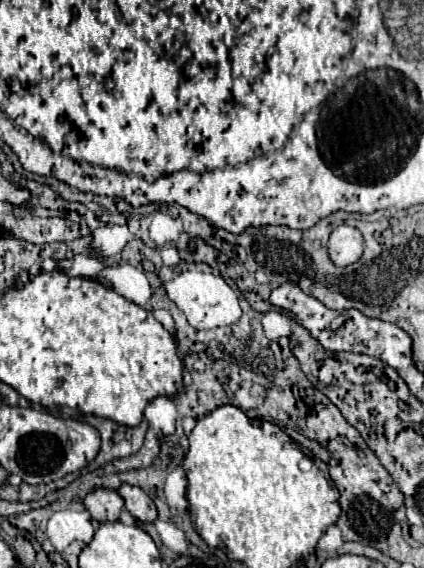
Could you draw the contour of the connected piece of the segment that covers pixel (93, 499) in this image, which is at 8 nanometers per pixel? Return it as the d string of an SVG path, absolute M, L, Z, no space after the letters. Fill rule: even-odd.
M94 489L84 497L84 507L90 511L92 519L106 523L106 521L118 521L120 511L124 509L124 501L114 489Z

